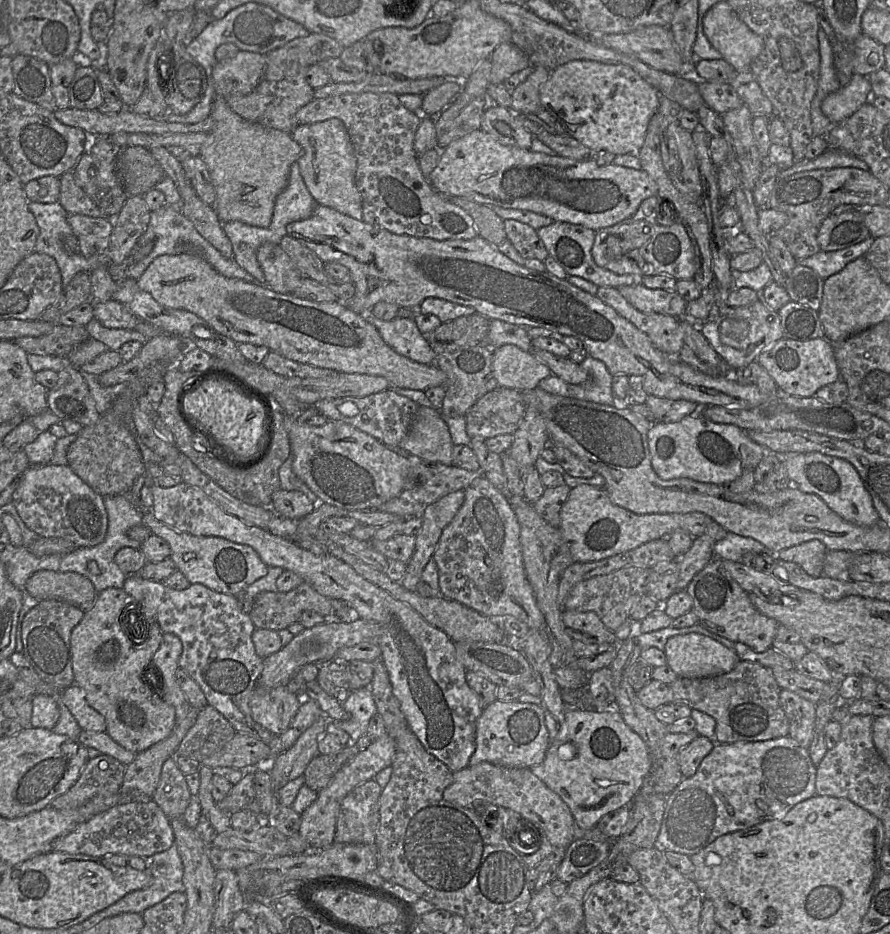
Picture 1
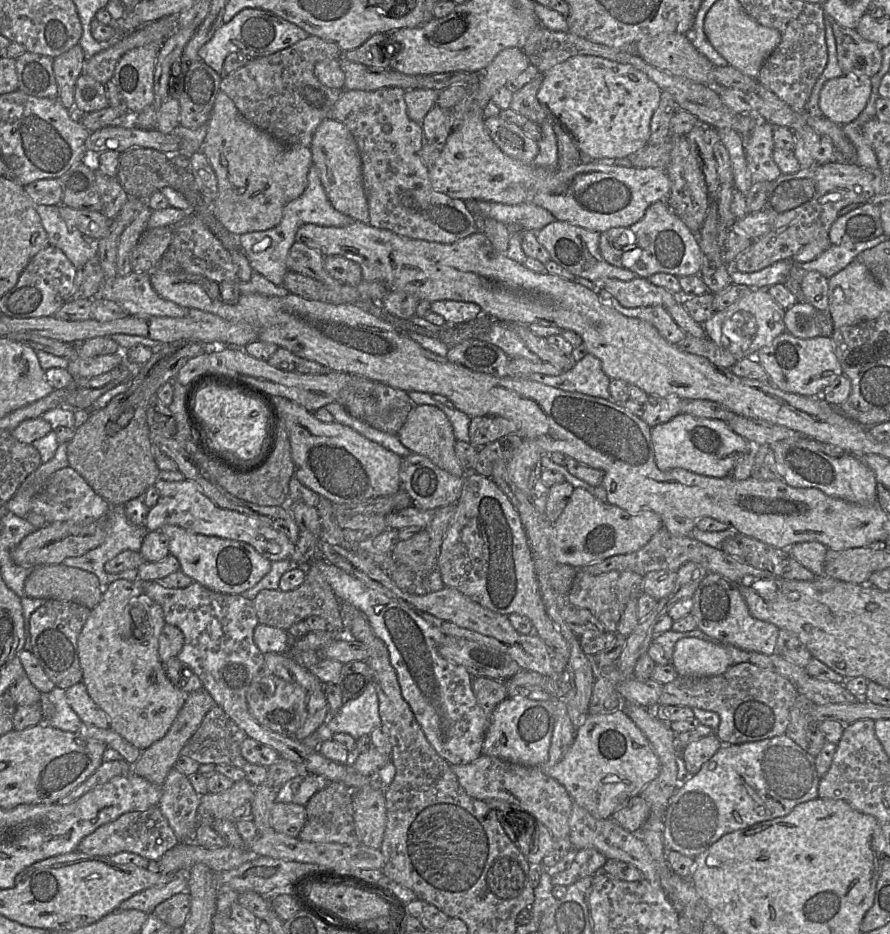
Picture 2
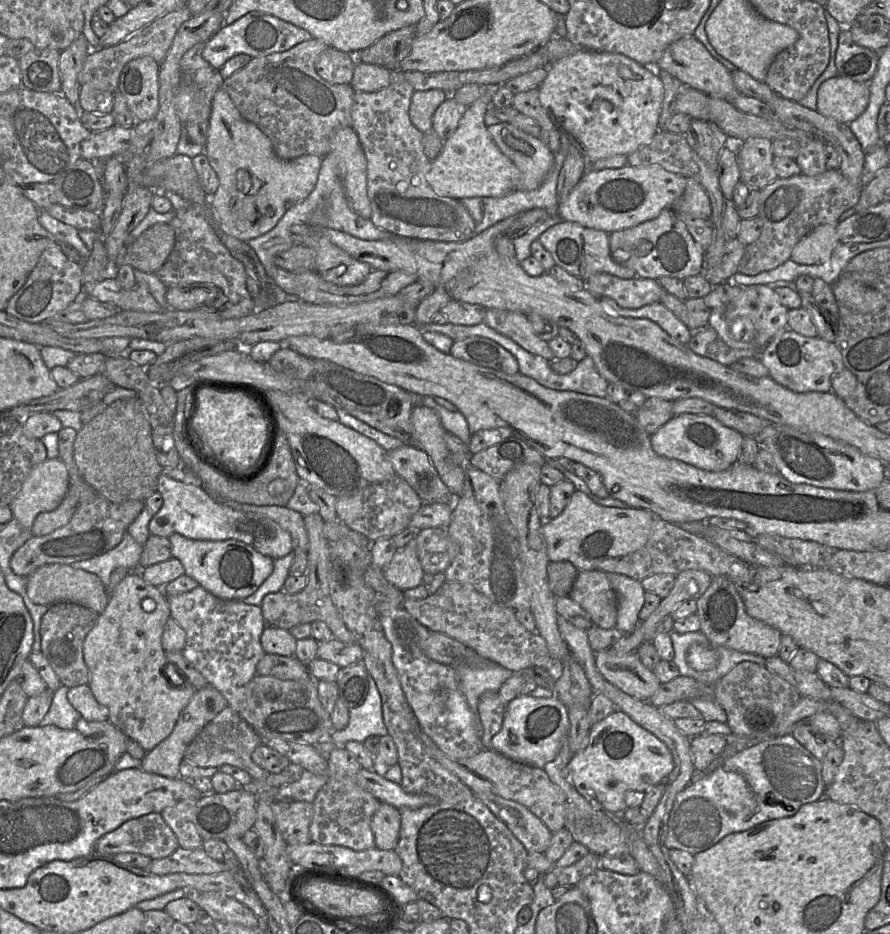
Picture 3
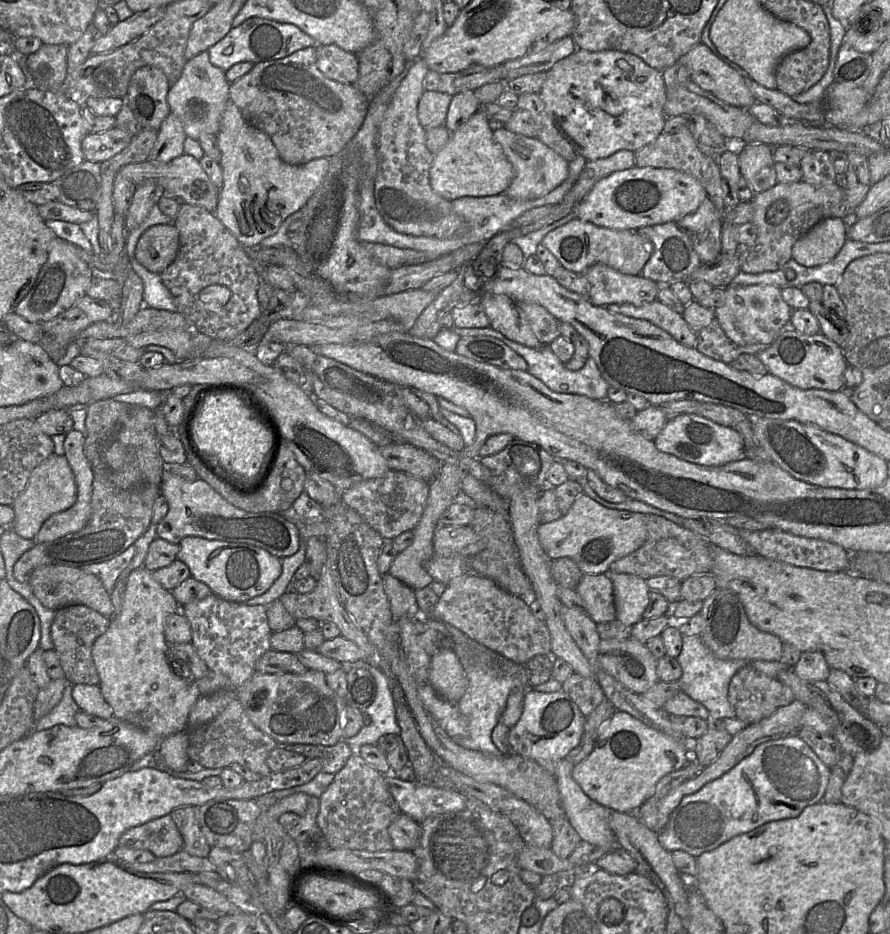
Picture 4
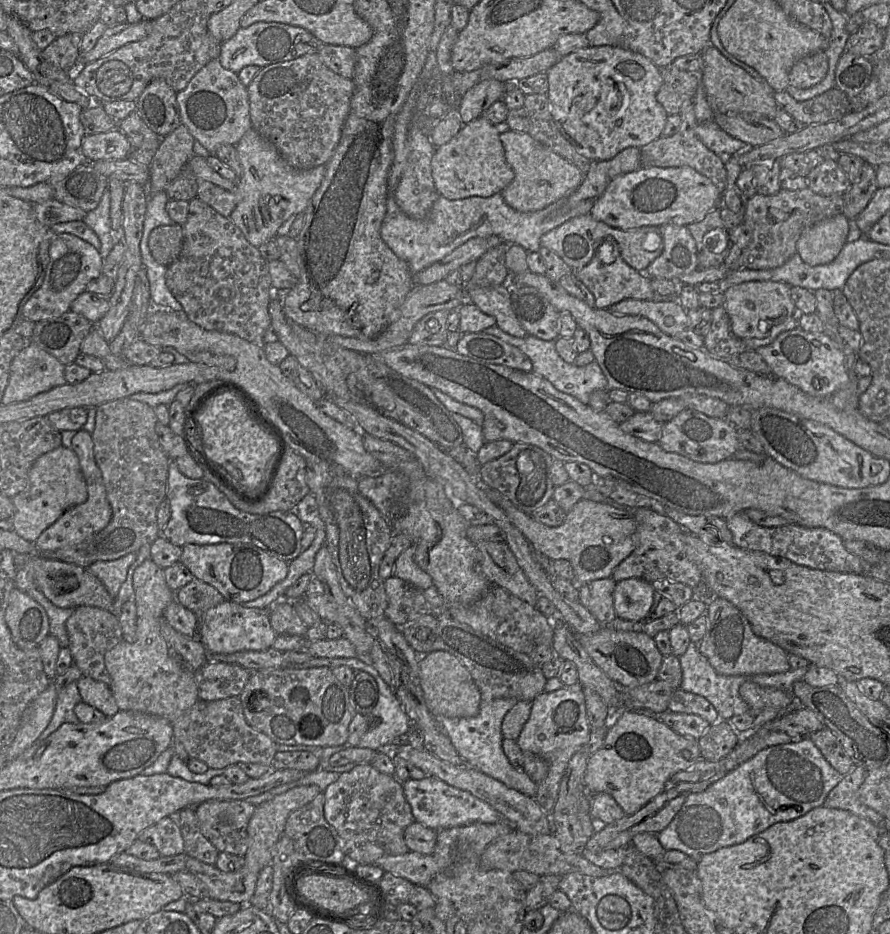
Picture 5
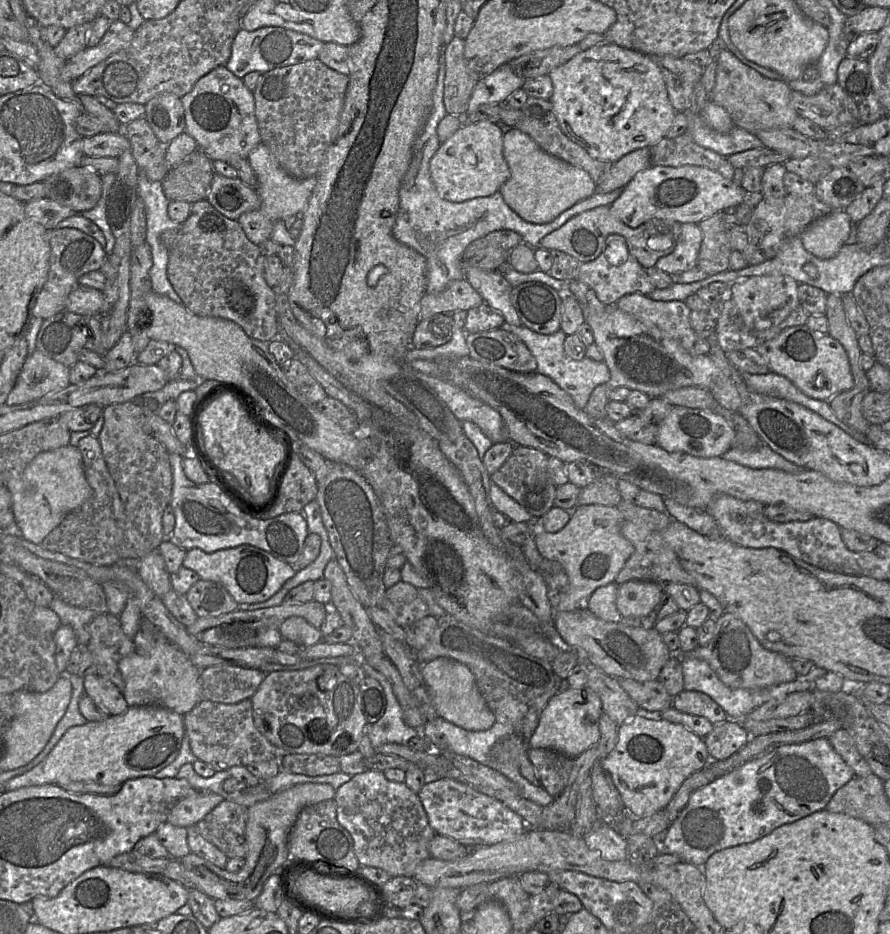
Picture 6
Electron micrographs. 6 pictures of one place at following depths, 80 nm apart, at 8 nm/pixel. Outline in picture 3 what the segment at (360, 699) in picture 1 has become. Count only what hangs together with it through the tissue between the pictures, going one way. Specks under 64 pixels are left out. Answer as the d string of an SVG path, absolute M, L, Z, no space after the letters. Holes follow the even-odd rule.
M369 674L369 690L364 702L349 711L349 722L342 730L333 730L330 739L337 746L348 741L363 742L369 736L388 735L383 721L380 693L374 679Z

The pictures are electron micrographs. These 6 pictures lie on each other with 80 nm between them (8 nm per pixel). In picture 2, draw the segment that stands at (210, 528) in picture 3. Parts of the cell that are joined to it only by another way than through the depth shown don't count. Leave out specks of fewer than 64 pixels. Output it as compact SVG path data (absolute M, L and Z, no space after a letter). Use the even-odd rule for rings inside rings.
M157 479L154 487L159 493L159 499L157 504L149 509L145 518L145 528L148 532L159 531L164 525L174 525L194 534L248 543L271 562L292 560L296 544L284 533L257 518L217 506L192 481L171 482Z

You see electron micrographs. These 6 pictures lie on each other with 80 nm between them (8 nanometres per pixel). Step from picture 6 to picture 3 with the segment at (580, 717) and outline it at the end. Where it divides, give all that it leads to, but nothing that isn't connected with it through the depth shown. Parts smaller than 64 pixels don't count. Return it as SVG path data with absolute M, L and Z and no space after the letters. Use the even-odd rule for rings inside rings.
M517 696L506 705L502 728L493 736L490 749L515 761L543 769L557 757L569 729L568 708L557 698Z

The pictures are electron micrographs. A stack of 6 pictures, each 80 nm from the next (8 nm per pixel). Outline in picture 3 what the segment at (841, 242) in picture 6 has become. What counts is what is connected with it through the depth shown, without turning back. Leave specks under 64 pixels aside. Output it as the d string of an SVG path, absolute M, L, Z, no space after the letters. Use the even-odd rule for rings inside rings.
M823 224L795 245L790 259L802 265L821 264L831 256L839 244L836 224Z

